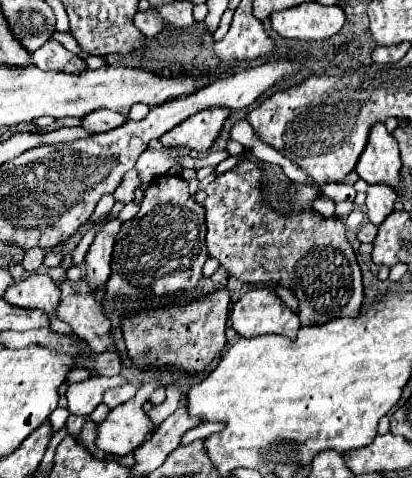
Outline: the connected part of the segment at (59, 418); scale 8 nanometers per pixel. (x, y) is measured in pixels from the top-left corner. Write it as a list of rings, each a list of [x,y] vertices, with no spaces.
[[[56,408],[52,414],[50,414],[50,418],[48,418],[48,422],[52,424],[52,430],[54,430],[54,434],[58,432],[58,430],[62,430],[64,428],[64,424],[66,424],[66,418],[70,416],[70,412],[66,410],[66,408]]]

